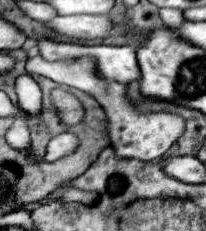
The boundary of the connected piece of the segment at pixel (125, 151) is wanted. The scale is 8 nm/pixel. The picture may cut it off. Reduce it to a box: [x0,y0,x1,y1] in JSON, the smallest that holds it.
[27,56,185,162]

